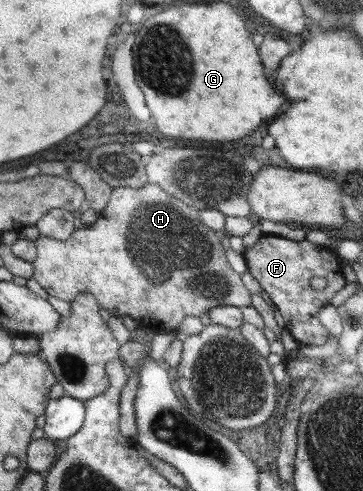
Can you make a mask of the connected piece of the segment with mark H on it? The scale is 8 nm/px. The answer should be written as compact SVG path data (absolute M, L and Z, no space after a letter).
M147 182L147 185L141 188L115 187L111 198L102 211L98 212L98 219L92 225L79 227L75 232L72 232L69 240L55 240L52 237L40 236L36 239L37 256L34 265L34 279L47 291L50 296L73 303L73 300L81 293L90 293L96 297L100 304L100 309L104 309L111 314L111 317L123 319L124 316L133 318L137 326L146 328L155 332L155 334L170 334L176 331L179 324L188 316L201 316L208 313L214 307L233 306L241 309L243 306L251 305L251 294L247 292L247 288L243 286L241 278L237 272L231 270L231 266L227 264L225 258L225 248L221 246L219 238L215 236L215 231L209 228L208 225L201 220L200 211L189 206L181 199L169 196L160 186Z

